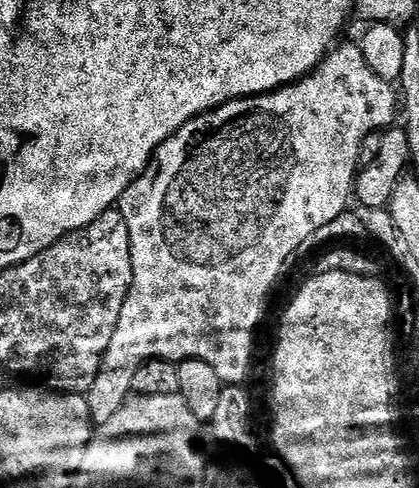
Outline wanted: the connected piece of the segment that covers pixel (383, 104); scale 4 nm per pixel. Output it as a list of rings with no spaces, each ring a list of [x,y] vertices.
[[[337,44],[322,59],[322,63],[312,73],[306,74],[301,81],[293,85],[283,85],[272,93],[259,93],[253,97],[239,97],[219,105],[208,113],[190,119],[170,139],[166,139],[156,149],[147,169],[136,178],[120,197],[118,208],[122,219],[126,219],[126,227],[130,231],[130,259],[132,260],[132,286],[126,295],[126,303],[122,303],[122,316],[118,318],[118,327],[114,331],[114,339],[110,339],[110,347],[106,347],[106,355],[102,359],[102,367],[98,371],[98,379],[88,388],[87,399],[92,420],[97,426],[105,425],[118,411],[122,411],[125,401],[132,393],[134,375],[144,361],[150,359],[166,359],[167,361],[189,361],[202,359],[218,371],[220,380],[225,385],[244,385],[252,373],[252,348],[256,345],[256,328],[264,317],[264,300],[272,293],[284,264],[295,253],[302,250],[302,243],[314,231],[321,230],[326,223],[333,222],[349,208],[348,200],[354,197],[354,186],[358,172],[357,157],[366,135],[376,130],[383,131],[393,124],[398,111],[398,93],[393,82],[382,79],[366,63],[366,55],[359,44]]]

